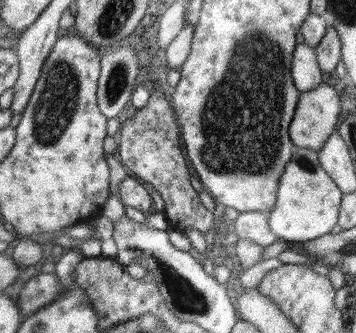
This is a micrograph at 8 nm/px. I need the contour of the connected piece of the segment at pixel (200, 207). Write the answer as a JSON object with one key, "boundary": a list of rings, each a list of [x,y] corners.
{"boundary":[[[155,90],[143,108],[138,108],[132,117],[128,116],[122,122],[118,133],[121,134],[119,158],[122,168],[130,175],[149,182],[153,190],[159,192],[169,226],[183,232],[185,228],[194,228],[207,237],[208,232],[214,228],[214,214],[201,203],[198,192],[191,188],[180,128],[164,94]]]}

